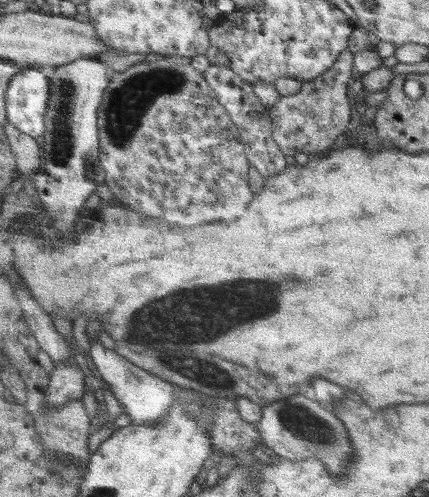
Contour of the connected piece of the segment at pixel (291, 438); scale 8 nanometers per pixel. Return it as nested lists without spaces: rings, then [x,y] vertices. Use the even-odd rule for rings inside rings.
[[[289,396],[261,407],[262,418],[254,426],[262,436],[267,451],[282,459],[296,463],[304,458],[318,458],[324,463],[330,476],[337,478],[345,472],[344,465],[352,458],[354,448],[350,446],[348,432],[344,424],[318,402],[306,396]]]

